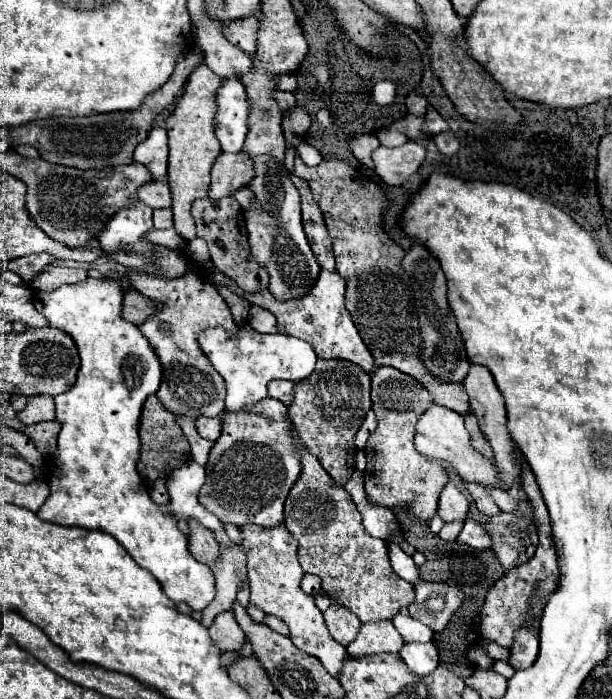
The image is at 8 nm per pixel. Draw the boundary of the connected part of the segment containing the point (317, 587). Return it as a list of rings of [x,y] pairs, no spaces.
[[[305,575],[303,581],[301,581],[301,589],[303,589],[305,593],[309,593],[309,595],[321,593],[321,581],[319,581],[319,577],[315,577],[315,575]]]

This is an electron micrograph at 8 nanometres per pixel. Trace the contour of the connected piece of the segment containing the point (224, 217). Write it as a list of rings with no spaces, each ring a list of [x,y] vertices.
[[[209,197],[197,199],[193,203],[193,219],[197,223],[197,237],[207,241],[209,251],[211,251],[211,261],[219,271],[231,277],[247,293],[257,293],[257,291],[267,289],[269,273],[251,255],[243,209],[233,197],[223,197],[217,201]]]

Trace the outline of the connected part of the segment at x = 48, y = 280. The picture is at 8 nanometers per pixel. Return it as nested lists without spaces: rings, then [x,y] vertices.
[[[53,265],[53,267],[47,267],[45,271],[41,271],[31,281],[31,289],[39,289],[39,291],[45,291],[45,293],[51,293],[51,291],[59,289],[61,285],[79,283],[79,281],[85,281],[85,279],[87,279],[87,269]]]

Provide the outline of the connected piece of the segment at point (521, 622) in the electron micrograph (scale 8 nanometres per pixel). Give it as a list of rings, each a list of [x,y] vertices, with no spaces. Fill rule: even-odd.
[[[531,471],[521,473],[521,487],[533,505],[535,525],[539,531],[539,547],[537,547],[535,555],[525,565],[519,565],[519,567],[507,571],[489,589],[483,611],[481,611],[481,635],[489,641],[495,641],[495,643],[507,647],[507,649],[513,645],[515,631],[519,631],[521,627],[527,627],[527,623],[531,619],[533,619],[531,629],[535,629],[535,633],[539,633],[539,619],[543,615],[543,607],[545,607],[547,599],[551,597],[551,593],[555,593],[555,589],[559,585],[559,565],[557,565],[557,553],[555,553],[555,543],[553,543],[553,535],[551,535],[551,525],[549,525],[549,513],[547,513],[545,501],[541,497],[541,491],[539,491],[537,481]],[[533,591],[535,591],[537,601],[529,603]]]

